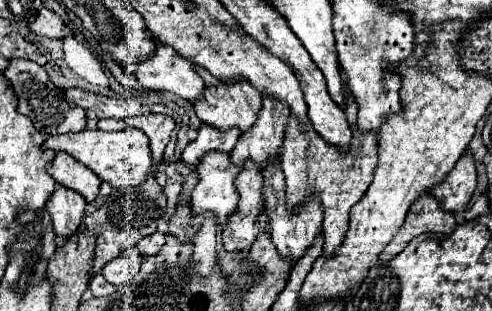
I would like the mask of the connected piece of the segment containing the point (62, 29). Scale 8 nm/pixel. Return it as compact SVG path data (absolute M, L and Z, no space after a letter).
M42 9L36 17L36 21L30 25L30 29L36 33L36 35L44 35L44 37L50 37L50 39L64 39L64 37L70 37L72 31L64 25L64 21L50 9Z

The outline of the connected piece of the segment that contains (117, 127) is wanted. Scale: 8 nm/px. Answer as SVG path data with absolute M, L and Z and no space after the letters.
M101 119L97 123L97 128L107 132L120 131L130 125L130 121L117 119Z

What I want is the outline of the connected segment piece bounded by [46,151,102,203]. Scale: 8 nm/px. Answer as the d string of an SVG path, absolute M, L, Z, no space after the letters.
M56 153L54 161L48 163L46 171L56 179L58 185L80 193L86 199L86 203L92 203L96 199L102 181L86 165L82 165L68 153Z

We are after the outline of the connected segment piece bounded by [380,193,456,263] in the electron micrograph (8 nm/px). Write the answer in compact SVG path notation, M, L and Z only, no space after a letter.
M424 193L412 203L412 209L408 211L404 225L388 243L388 247L380 253L380 263L388 263L390 259L394 259L414 237L422 233L450 235L454 229L456 229L456 219L444 213L430 193Z

